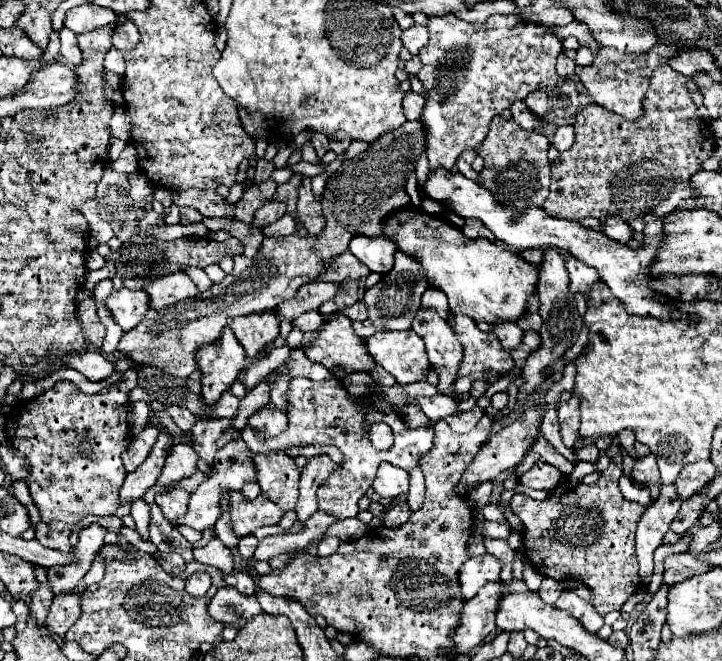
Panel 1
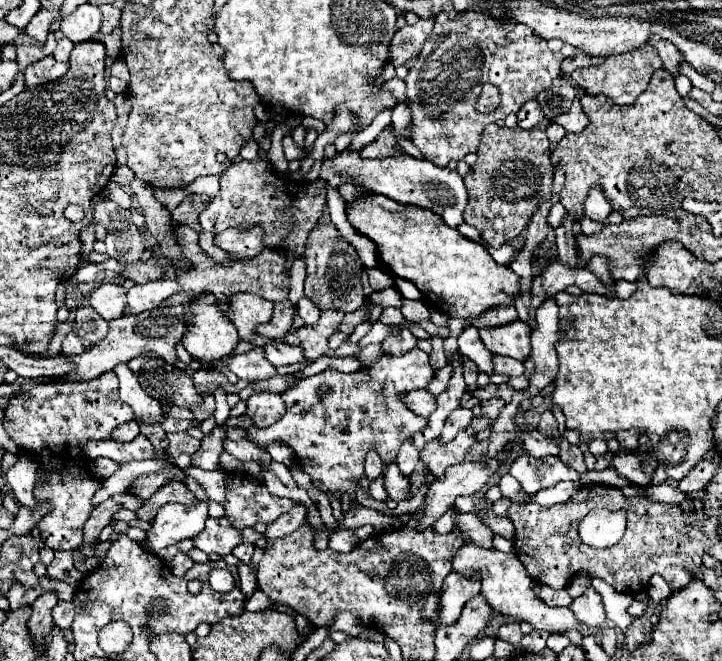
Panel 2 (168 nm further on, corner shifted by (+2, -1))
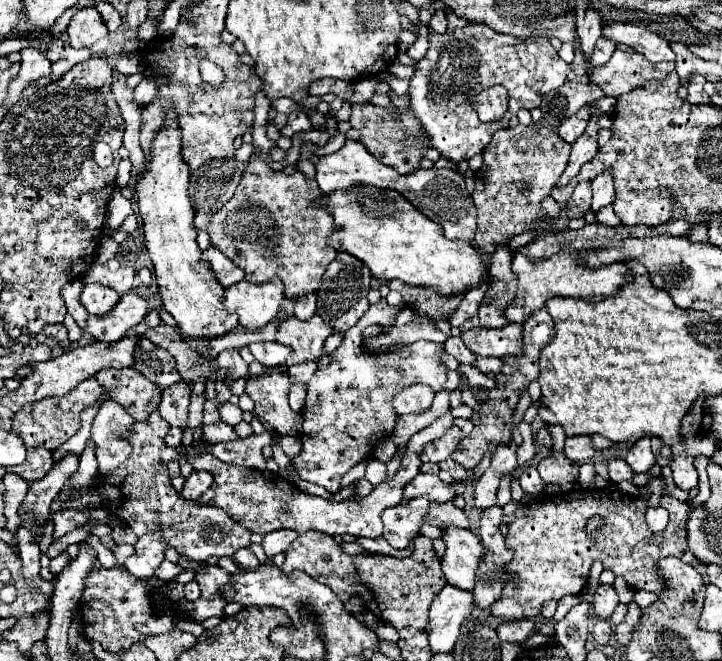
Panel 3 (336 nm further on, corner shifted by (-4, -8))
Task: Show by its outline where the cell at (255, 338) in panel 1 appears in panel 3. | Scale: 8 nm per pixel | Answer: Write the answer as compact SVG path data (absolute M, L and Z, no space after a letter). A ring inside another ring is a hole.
M242 280L226 288L224 298L226 308L238 314L242 328L258 330L278 316L284 300L284 284L280 280L264 284L250 284Z

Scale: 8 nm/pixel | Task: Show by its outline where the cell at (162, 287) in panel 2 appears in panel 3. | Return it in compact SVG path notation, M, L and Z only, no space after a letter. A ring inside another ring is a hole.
M126 294L118 302L118 308L106 316L90 316L86 330L96 340L120 340L132 326L136 326L148 312L148 302L142 296Z

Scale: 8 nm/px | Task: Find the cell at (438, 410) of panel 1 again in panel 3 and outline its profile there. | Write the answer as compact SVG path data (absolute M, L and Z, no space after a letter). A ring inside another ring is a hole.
M414 386L406 388L406 392L400 392L394 398L394 408L398 414L422 414L432 406L434 392L426 386Z

